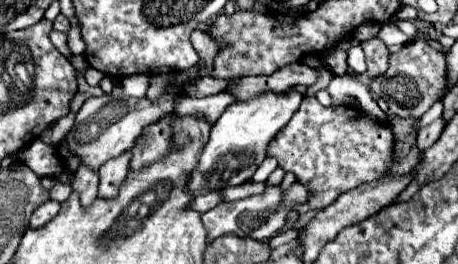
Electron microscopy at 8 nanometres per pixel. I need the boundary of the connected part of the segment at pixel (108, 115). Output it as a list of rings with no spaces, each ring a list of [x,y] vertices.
[[[171,83],[171,87],[167,89],[167,95],[163,95],[157,101],[149,101],[145,97],[143,99],[115,99],[111,95],[87,99],[75,117],[75,127],[65,137],[69,153],[79,157],[81,165],[91,165],[91,169],[99,171],[99,167],[105,161],[131,149],[135,143],[135,137],[141,135],[141,129],[145,125],[151,125],[153,121],[159,121],[163,115],[173,111],[179,89],[181,89],[179,85]]]

